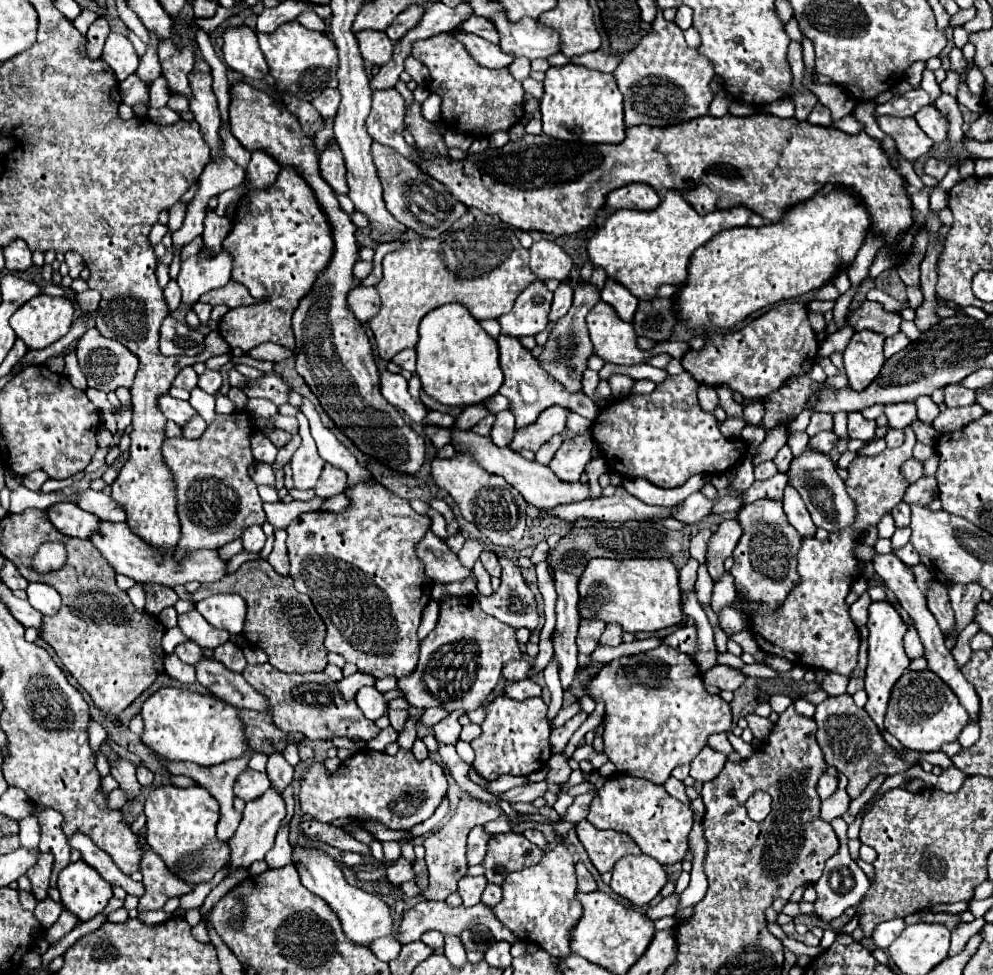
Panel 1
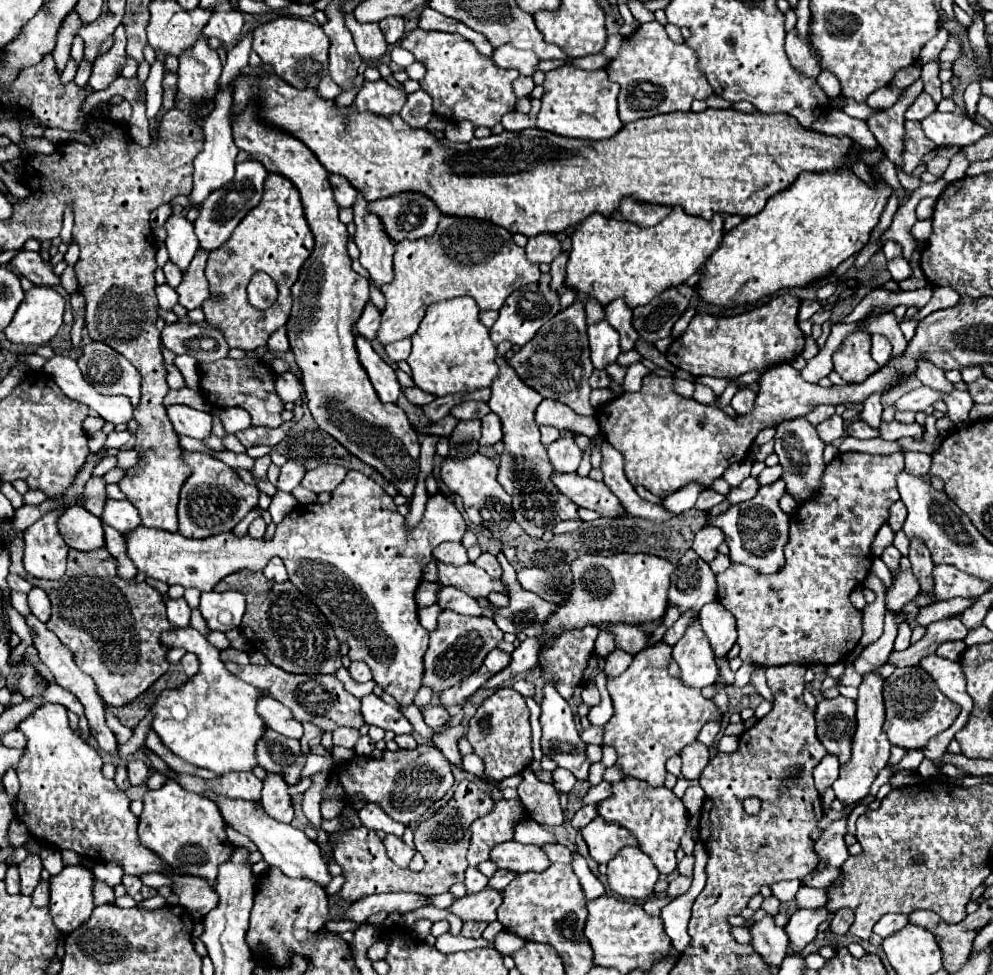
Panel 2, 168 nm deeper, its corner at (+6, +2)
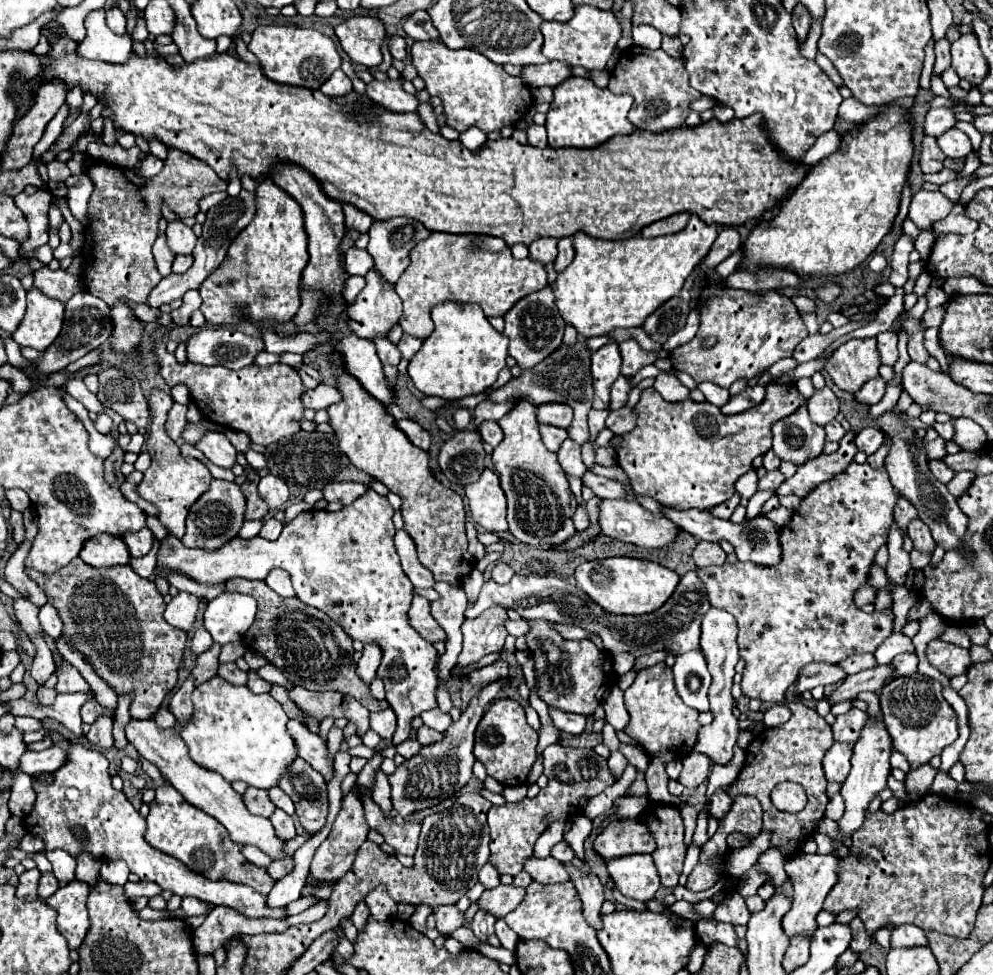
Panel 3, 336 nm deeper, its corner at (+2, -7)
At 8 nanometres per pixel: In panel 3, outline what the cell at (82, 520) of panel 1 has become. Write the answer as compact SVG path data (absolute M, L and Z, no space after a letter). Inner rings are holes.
M99 533L85 541L79 557L91 567L113 567L113 565L127 565L129 551L121 537L113 537L109 533Z

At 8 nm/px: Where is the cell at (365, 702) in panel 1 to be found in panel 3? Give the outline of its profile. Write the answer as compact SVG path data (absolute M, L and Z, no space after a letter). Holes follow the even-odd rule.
M383 709L377 713L371 713L371 729L383 737L383 739L391 739L395 733L395 713L391 709Z

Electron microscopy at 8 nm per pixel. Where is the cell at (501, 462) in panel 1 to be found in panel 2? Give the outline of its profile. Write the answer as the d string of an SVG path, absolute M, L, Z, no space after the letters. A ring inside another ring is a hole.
M553 474L553 484L577 506L589 508L603 518L621 518L627 516L619 498L603 484L595 482L589 476L583 478L579 474Z

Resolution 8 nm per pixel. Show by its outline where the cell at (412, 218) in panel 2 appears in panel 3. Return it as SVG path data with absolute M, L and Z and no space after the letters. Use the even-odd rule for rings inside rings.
M409 217L373 221L367 251L375 259L375 269L381 271L389 283L395 283L409 265L409 251L429 235L423 223Z

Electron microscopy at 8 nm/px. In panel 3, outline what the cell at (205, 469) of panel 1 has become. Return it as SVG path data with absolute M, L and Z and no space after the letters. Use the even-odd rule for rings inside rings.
M213 479L209 489L191 505L187 515L187 531L181 541L187 547L201 547L201 549L217 549L225 545L233 537L237 537L245 521L245 507L247 507L247 499L237 483Z

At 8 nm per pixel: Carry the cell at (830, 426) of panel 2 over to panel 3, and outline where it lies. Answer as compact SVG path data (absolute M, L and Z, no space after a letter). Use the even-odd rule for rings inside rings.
M831 421L831 423L825 425L825 433L827 433L827 441L837 441L839 443L847 431L841 427L839 421Z

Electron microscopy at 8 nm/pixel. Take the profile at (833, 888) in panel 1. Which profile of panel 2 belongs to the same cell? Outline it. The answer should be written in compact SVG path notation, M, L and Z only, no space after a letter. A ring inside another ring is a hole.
M827 908L819 910L797 910L785 926L785 932L789 936L789 944L795 954L801 954L803 948L817 936L817 926L827 920Z

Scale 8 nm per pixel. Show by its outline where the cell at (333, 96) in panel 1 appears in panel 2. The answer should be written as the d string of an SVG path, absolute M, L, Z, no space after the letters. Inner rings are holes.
M325 76L325 78L319 82L317 90L319 90L319 94L321 94L323 98L327 98L327 100L331 100L331 98L335 98L335 96L339 96L339 94L343 92L341 86L337 86L329 76Z

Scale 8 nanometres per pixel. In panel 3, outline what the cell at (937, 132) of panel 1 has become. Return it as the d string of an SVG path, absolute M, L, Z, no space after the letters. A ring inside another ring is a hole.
M955 127L947 129L941 137L937 137L937 145L947 157L953 157L953 159L967 157L973 151L971 149L971 139L963 131L959 131Z

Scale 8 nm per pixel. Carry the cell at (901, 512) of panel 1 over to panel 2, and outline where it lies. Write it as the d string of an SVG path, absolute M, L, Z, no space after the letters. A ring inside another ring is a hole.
M897 500L897 502L891 506L891 516L889 516L889 526L893 528L893 532L897 532L897 530L901 530L901 528L903 528L905 516L907 516L905 504L903 504L901 500Z

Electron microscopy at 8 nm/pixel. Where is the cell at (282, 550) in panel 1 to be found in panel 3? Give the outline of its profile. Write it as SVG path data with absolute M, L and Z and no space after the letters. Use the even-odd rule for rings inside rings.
M281 569L269 571L269 575L265 577L265 583L267 583L277 595L281 595L281 597L293 597L293 595L295 595L295 591L293 591L293 587L291 587L289 575L287 575L285 571L281 571Z

